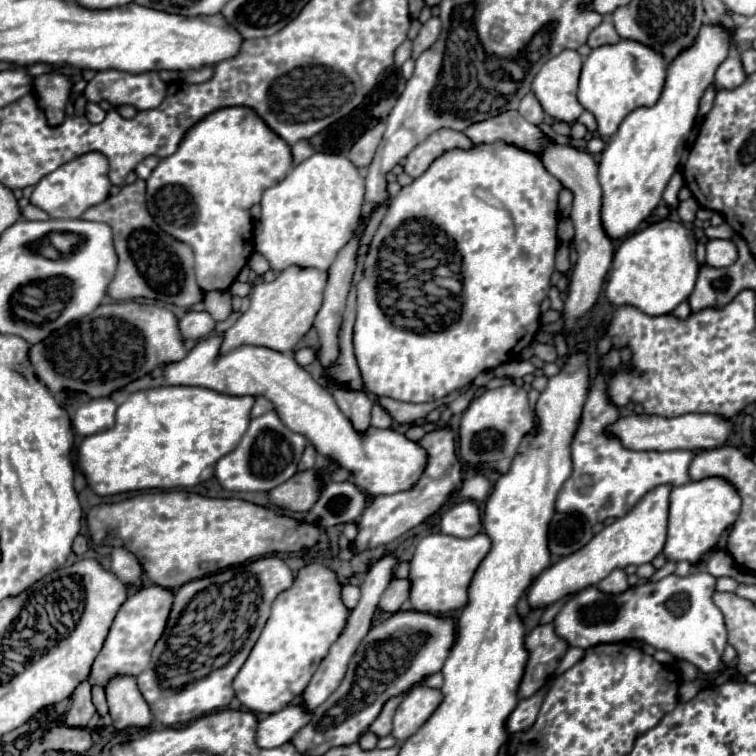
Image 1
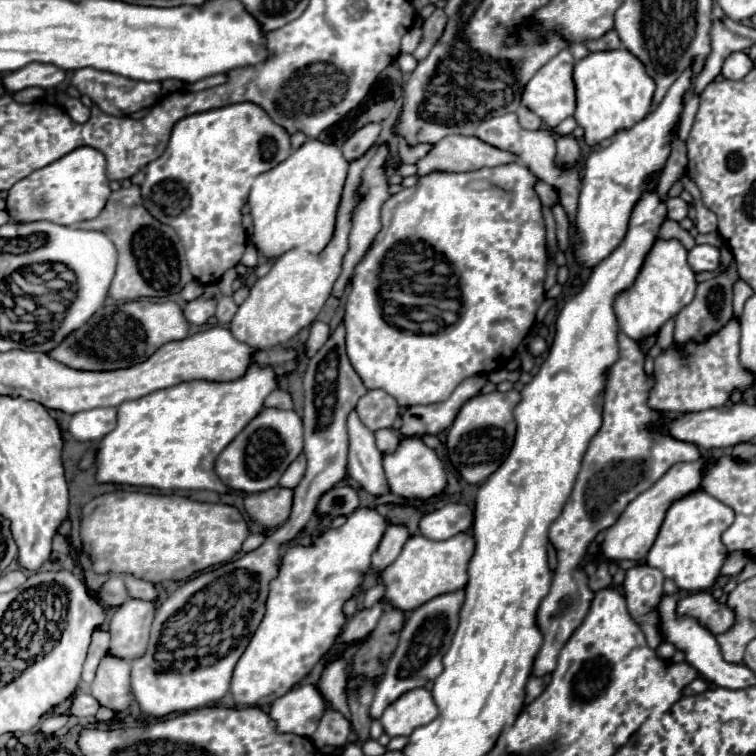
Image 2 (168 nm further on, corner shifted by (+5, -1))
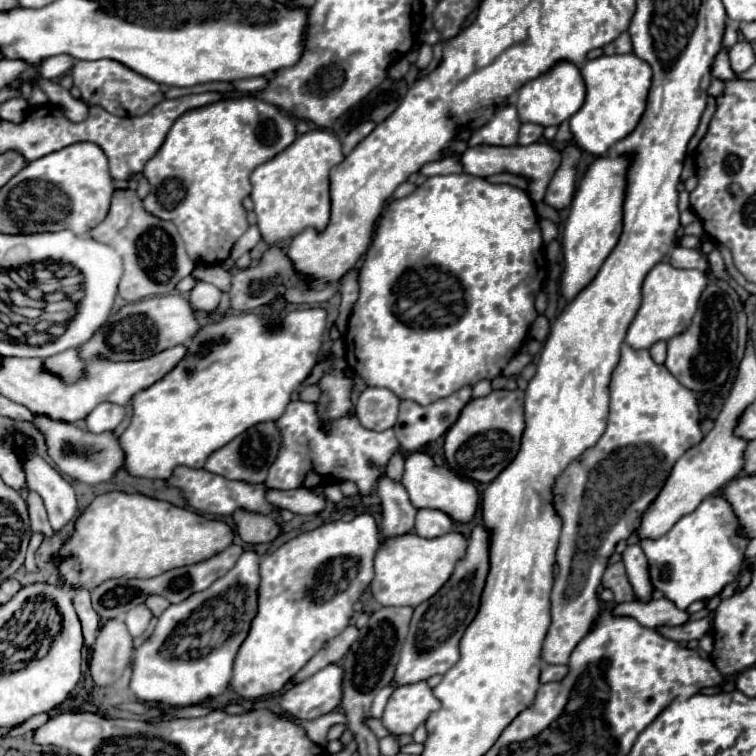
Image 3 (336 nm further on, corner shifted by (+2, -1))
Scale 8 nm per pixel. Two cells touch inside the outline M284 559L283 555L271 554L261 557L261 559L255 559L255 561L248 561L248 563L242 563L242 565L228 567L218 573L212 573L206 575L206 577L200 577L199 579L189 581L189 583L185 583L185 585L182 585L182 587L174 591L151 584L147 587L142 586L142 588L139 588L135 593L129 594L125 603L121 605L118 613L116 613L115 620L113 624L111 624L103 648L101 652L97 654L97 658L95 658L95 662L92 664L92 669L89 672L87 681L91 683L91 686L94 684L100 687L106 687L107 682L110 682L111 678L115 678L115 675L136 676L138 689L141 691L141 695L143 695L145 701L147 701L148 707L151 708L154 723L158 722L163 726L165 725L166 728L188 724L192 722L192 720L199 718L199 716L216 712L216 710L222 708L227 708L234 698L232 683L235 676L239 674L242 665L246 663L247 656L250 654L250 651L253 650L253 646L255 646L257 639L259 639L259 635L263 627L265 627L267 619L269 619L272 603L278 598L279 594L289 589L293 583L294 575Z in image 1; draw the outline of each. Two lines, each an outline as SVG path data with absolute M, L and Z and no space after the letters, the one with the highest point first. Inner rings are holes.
M271 554L261 557L261 559L255 559L255 561L248 561L248 563L242 563L242 565L228 567L218 573L212 573L206 575L206 577L200 577L199 579L189 581L189 583L185 583L185 585L182 585L182 587L173 591L173 605L171 607L171 612L169 612L169 617L167 618L165 631L163 631L163 635L161 635L157 644L155 644L155 648L153 648L148 667L136 676L138 689L141 691L141 695L143 695L145 701L147 701L148 707L151 708L154 723L158 722L163 726L165 725L166 728L184 725L204 714L227 708L234 698L232 683L235 676L239 674L242 665L246 663L247 656L250 654L250 651L253 650L253 646L255 646L257 639L259 639L259 635L261 634L263 627L265 627L267 619L269 619L272 603L278 598L279 594L282 594L283 591L289 589L293 583L294 575L284 559L283 555Z
M155 584L142 586L135 593L129 594L125 603L116 613L103 648L92 664L92 669L87 677L91 686L94 684L106 687L107 682L110 682L111 678L115 678L115 675L137 676L148 667L153 648L165 631L173 598L172 590Z

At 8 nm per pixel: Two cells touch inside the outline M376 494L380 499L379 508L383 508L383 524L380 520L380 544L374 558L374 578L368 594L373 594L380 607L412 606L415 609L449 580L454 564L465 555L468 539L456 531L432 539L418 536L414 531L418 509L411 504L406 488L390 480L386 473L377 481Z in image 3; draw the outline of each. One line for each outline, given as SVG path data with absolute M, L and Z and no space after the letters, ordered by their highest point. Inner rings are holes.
M383 473L376 484L376 494L380 499L379 508L383 508L383 524L380 520L381 536L401 536L414 531L415 517L418 509L411 504L411 499L406 488L401 483L393 482Z
M415 531L401 536L381 536L368 594L373 594L380 607L412 606L415 609L449 580L454 564L465 555L467 544L468 539L456 531L432 539L421 538Z

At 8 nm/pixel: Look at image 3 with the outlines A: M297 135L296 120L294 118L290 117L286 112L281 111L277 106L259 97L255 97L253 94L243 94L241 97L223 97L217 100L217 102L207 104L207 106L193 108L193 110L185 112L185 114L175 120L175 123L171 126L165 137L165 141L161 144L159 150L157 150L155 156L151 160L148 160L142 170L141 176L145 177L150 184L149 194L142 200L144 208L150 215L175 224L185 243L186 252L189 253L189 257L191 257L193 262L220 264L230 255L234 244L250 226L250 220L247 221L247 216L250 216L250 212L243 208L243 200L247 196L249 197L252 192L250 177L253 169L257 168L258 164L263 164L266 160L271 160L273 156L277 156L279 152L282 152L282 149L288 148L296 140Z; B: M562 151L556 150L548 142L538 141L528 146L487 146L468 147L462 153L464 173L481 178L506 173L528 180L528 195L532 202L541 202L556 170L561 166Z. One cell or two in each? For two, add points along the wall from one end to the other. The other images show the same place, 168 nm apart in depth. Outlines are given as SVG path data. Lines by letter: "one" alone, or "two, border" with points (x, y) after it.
A: one
B: one

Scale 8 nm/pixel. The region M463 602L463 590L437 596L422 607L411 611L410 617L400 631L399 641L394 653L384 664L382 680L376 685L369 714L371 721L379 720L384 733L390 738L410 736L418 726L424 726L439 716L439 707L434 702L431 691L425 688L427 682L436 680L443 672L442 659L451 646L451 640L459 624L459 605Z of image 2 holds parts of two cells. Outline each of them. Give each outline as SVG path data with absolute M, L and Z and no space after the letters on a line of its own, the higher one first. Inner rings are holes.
M463 590L437 596L422 607L411 611L400 631L394 653L384 664L382 680L376 685L369 714L371 721L379 720L386 708L405 692L425 687L443 672L442 659L451 646L451 640L459 624L459 605L463 602Z
M425 687L405 692L390 704L379 721L390 738L410 736L418 726L424 726L439 716L439 707L431 691Z

